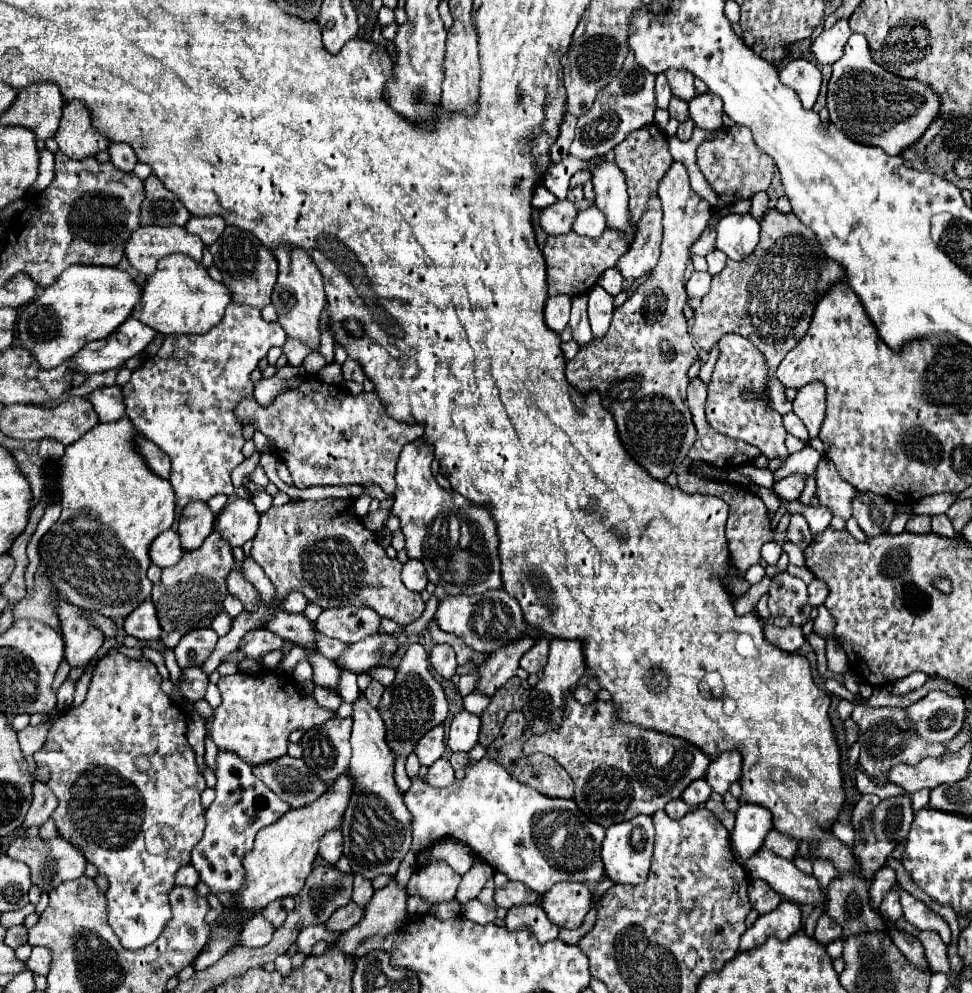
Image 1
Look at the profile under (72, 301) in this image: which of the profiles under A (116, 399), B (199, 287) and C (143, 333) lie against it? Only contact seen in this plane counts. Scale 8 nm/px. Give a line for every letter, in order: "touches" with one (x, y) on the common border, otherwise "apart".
A: apart
B: touches (137, 301)
C: touches (103, 337)

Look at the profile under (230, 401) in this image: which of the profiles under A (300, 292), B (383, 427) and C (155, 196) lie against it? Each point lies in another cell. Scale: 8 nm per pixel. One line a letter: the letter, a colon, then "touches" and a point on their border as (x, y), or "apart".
A: touches (282, 329)
B: touches (236, 408)
C: apart

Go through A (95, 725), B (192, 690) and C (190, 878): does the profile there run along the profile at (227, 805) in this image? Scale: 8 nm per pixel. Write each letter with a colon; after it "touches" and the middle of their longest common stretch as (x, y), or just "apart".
A: touches (201, 837)
B: apart
C: touches (196, 871)

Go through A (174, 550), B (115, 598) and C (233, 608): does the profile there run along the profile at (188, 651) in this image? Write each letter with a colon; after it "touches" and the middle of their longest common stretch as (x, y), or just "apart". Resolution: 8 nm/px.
A: apart
B: apart
C: apart

